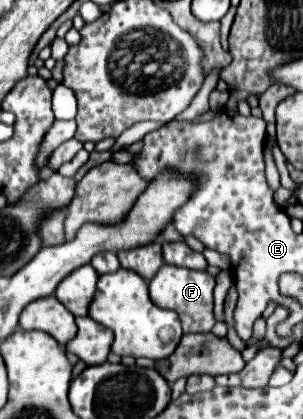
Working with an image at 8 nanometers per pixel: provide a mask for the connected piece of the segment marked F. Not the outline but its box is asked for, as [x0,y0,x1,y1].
[149,266,215,332]

